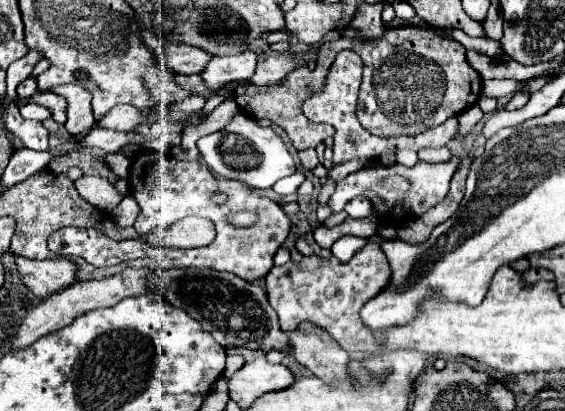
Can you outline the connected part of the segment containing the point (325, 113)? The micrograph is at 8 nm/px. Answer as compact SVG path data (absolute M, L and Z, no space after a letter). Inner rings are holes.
M343 50L337 54L335 62L329 68L329 74L325 78L325 86L321 92L311 94L305 102L303 102L303 114L311 120L311 122L325 122L329 126L335 128L335 144L333 144L333 162L341 164L353 158L369 158L369 160L377 160L383 152L395 152L399 148L409 148L409 150L419 150L425 146L445 146L451 136L457 132L457 118L451 118L447 122L443 122L439 128L431 128L419 136L399 136L399 138L377 138L373 134L369 134L357 120L355 116L355 108L357 108L357 94L359 94L359 86L361 86L361 74L363 74L363 60L361 56L357 56L351 50ZM341 102L345 102L345 108L341 108Z

